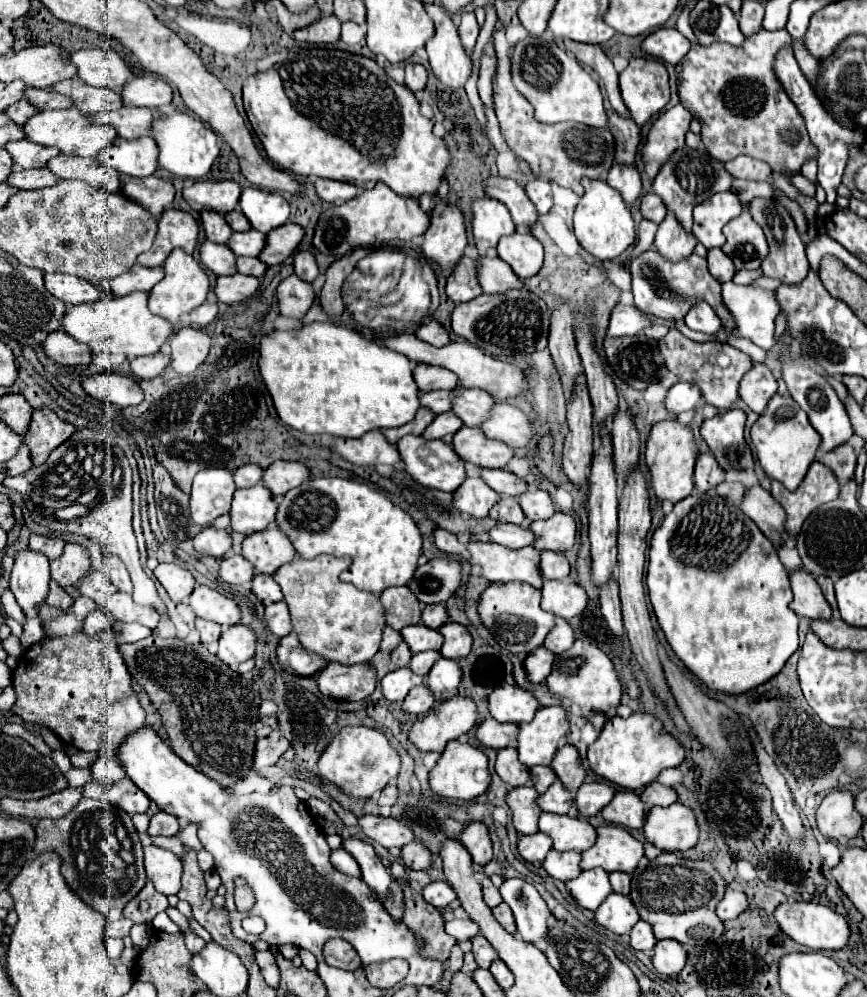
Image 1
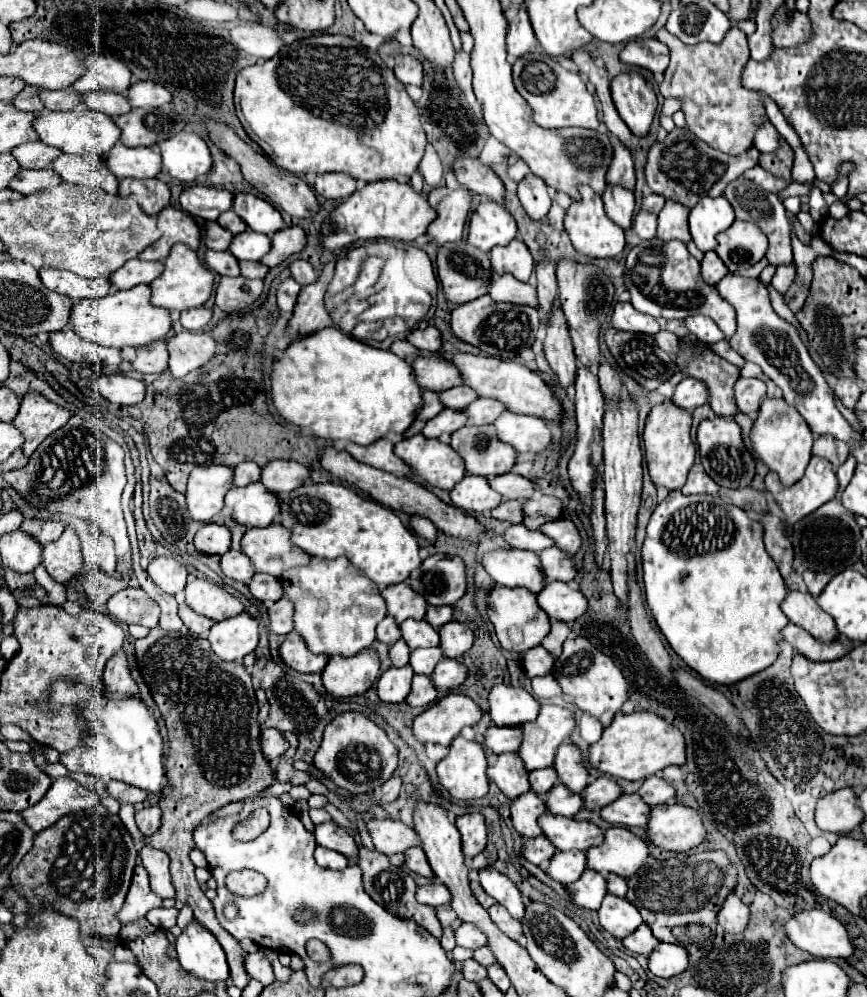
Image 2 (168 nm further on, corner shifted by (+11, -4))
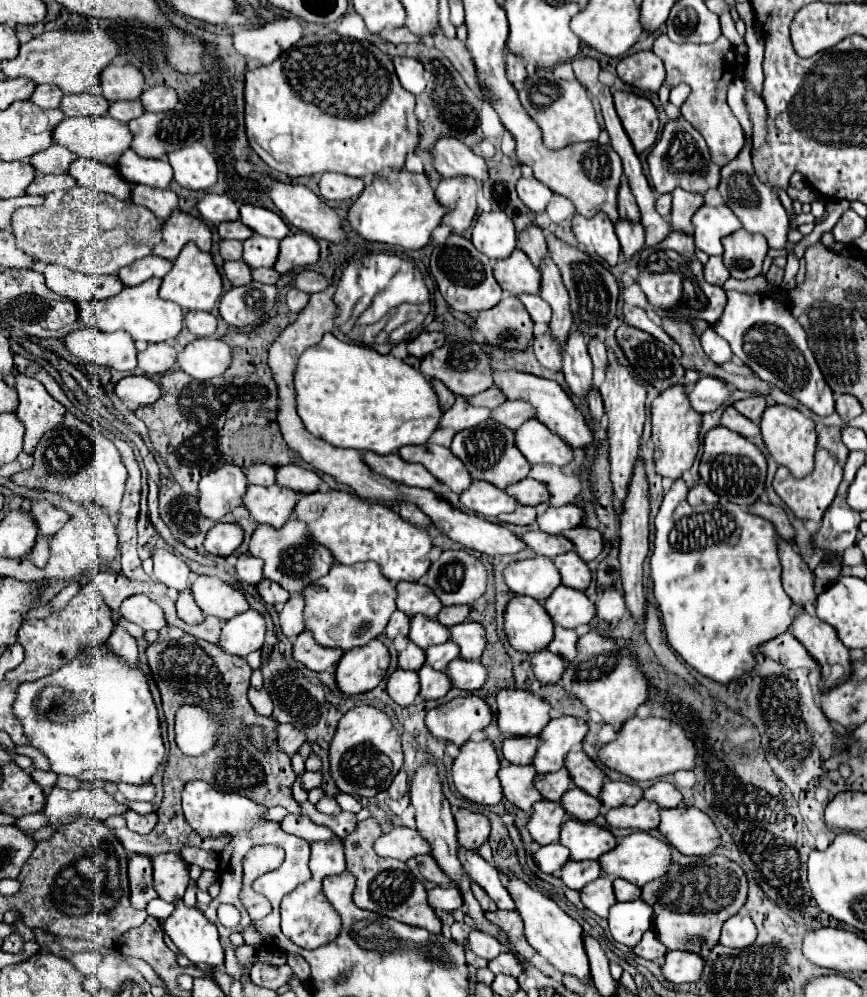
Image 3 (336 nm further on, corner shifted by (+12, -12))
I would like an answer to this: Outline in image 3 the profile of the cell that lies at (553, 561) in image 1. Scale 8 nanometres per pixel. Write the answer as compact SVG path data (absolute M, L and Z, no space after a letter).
M566 552L566 554L556 556L554 564L562 574L562 584L576 590L586 590L590 586L592 572L588 564L576 552Z

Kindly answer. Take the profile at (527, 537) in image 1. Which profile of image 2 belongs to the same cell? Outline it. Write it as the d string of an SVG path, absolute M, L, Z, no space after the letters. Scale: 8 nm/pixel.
M515 524L515 526L509 526L505 532L503 532L503 538L505 542L511 546L511 548L517 548L517 550L531 550L531 552L541 552L549 546L553 546L553 540L551 538L545 538L545 534L541 534L539 530L529 530L527 526L523 524Z

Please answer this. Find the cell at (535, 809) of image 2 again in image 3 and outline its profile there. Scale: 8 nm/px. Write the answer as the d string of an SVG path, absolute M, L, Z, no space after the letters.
M542 800L534 808L534 814L530 816L528 830L538 844L552 844L560 840L560 828L564 820L566 820L566 812L560 802Z

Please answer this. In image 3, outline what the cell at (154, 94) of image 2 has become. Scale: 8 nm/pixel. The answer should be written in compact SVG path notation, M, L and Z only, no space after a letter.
M154 86L154 88L146 88L140 100L148 112L166 112L178 104L178 94L174 88Z

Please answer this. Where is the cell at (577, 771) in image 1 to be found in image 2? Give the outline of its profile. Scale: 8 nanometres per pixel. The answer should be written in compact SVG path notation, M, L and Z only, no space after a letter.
M563 742L557 750L557 756L555 756L555 762L553 762L553 768L557 772L557 778L563 786L567 786L569 790L573 790L575 794L579 794L585 784L587 784L587 770L583 766L583 760L581 760L581 752L575 744L569 744L569 742Z

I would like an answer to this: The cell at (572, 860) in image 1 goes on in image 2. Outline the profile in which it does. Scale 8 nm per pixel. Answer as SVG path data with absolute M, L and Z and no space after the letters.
M581 850L555 852L553 858L543 868L555 882L561 882L563 886L567 886L569 882L575 882L585 870L585 852Z

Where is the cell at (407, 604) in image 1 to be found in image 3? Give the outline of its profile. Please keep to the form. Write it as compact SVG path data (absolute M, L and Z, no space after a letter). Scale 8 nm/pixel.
M398 582L398 610L408 614L410 618L416 614L424 614L428 618L436 618L436 614L442 610L442 602L432 590L420 582Z

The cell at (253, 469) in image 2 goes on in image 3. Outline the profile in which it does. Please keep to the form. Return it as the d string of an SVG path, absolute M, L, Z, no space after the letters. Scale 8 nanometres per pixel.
M252 464L246 470L248 482L250 484L262 484L262 486L272 486L276 482L276 468L270 464Z

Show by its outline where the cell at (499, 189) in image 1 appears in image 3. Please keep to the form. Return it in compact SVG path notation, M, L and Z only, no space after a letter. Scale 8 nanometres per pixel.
M440 136L432 146L432 158L434 158L434 168L444 178L470 176L476 178L478 182L488 180L486 162L456 138Z

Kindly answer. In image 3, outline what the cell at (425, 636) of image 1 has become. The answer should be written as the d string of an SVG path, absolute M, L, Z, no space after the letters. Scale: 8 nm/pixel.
M416 614L412 618L412 626L410 626L408 636L416 646L426 650L428 646L446 642L450 638L450 628L442 626L438 620L432 620L432 618L424 616L424 614Z

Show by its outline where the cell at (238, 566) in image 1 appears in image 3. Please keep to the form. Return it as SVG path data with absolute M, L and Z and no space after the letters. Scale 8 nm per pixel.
M242 554L242 556L238 556L238 562L236 562L238 578L248 584L258 584L262 580L262 566L264 566L264 562L260 558Z

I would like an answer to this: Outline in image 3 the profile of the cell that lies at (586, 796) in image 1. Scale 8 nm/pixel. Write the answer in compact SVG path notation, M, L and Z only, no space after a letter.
M606 782L600 794L600 800L604 802L606 808L616 808L616 806L632 806L638 800L642 800L642 788L632 782Z

